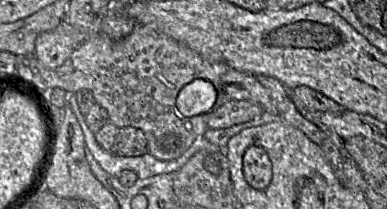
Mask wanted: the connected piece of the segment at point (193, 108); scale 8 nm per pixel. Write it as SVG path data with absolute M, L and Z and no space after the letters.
M195 79L179 91L175 106L184 116L212 114L216 99L217 91L211 82Z

